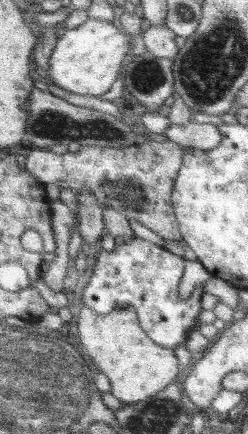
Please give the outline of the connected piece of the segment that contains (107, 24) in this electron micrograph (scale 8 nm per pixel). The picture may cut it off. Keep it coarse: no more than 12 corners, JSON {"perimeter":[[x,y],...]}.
{"perimeter":[[89,18],[67,29],[48,76],[102,96],[120,76],[130,36]]}

